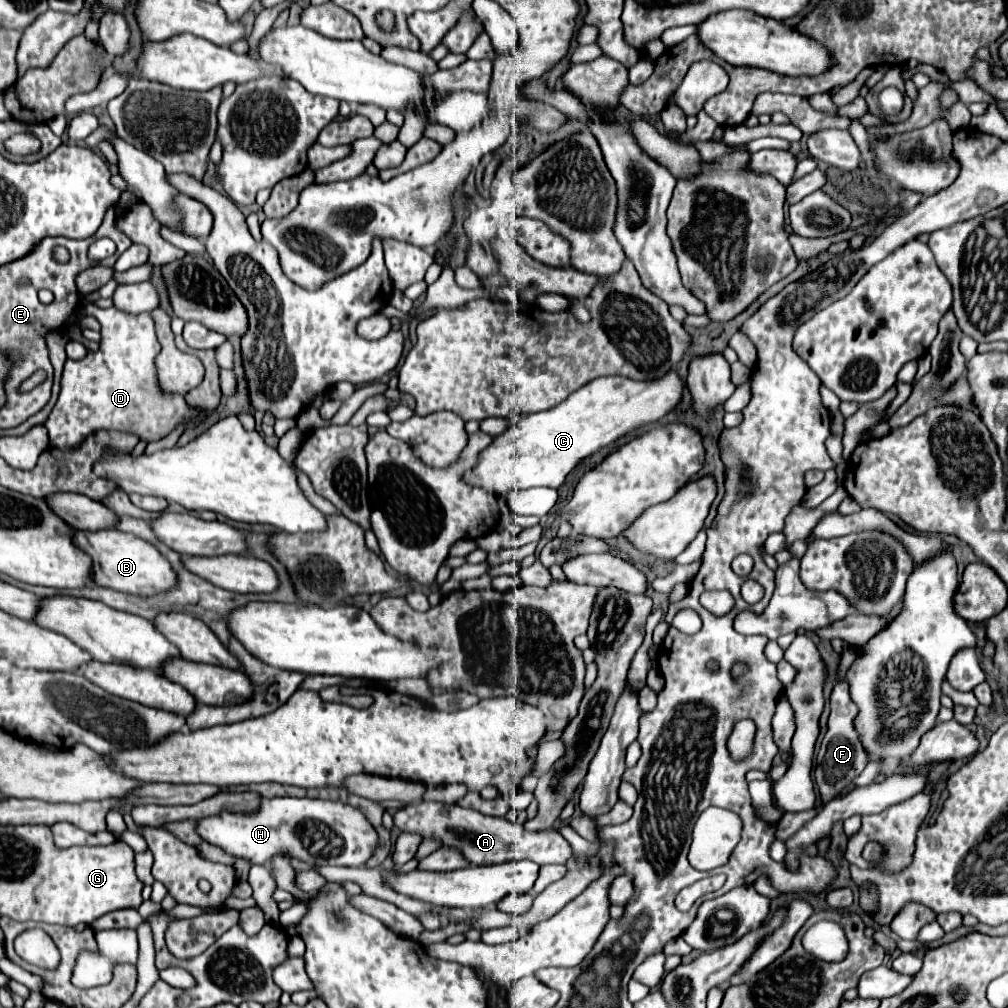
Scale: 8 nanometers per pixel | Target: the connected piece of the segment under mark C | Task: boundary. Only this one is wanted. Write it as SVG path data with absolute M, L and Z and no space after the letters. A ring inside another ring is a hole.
M669 370L663 378L655 382L635 382L631 378L623 376L603 376L589 384L585 384L579 392L573 392L563 404L549 408L545 412L529 414L523 418L523 422L513 424L505 434L497 436L489 448L483 450L479 464L467 474L467 480L473 486L483 486L485 490L491 490L495 494L507 494L511 490L525 490L533 486L549 486L559 488L565 480L565 476L587 456L599 452L601 448L609 446L623 434L635 430L637 426L653 424L665 414L669 414L683 398L685 382L677 374L677 370Z

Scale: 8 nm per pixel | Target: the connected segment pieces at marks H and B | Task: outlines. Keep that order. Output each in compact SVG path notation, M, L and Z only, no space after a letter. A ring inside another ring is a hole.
M263 798L253 812L223 812L203 818L197 822L195 832L201 840L223 852L261 866L267 866L279 854L287 854L287 858L301 860L313 868L363 866L377 844L377 832L357 808L313 798Z
M77 530L75 544L93 558L93 582L97 582L97 586L139 596L155 596L175 588L177 574L173 566L167 562L167 558L163 558L163 554L153 544L143 542L135 534L127 534L121 530L99 530L99 532Z

